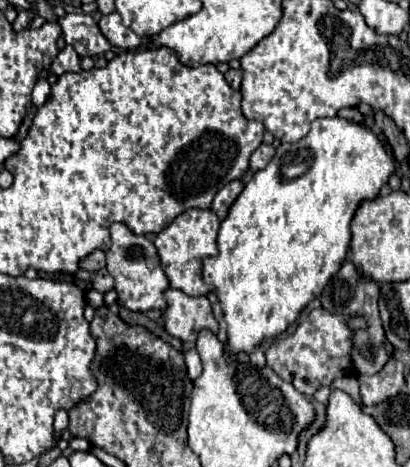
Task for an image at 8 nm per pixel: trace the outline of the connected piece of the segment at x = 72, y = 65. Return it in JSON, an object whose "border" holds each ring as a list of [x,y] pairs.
{"border":[[[65,46],[63,50],[59,50],[55,62],[51,64],[51,70],[61,76],[65,72],[79,72],[81,70],[81,58],[79,54],[73,50],[73,46]]]}

